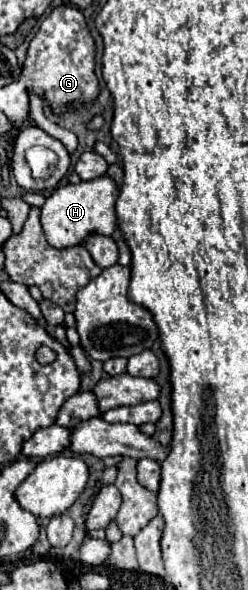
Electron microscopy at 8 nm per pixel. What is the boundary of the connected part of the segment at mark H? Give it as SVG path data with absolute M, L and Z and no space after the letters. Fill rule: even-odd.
M103 175L93 181L81 181L77 185L63 185L57 187L41 207L41 225L45 229L49 245L63 249L81 245L87 235L111 235L117 227L115 221L115 199L117 199L117 185L111 177Z

